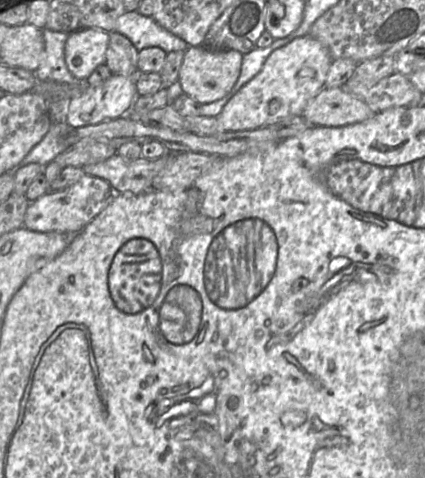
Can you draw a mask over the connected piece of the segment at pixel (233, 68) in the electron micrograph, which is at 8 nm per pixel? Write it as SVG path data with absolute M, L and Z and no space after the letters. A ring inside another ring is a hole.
M190 46L184 52L178 81L183 93L199 104L215 102L227 95L236 83L243 54L236 50L213 50L205 46Z

